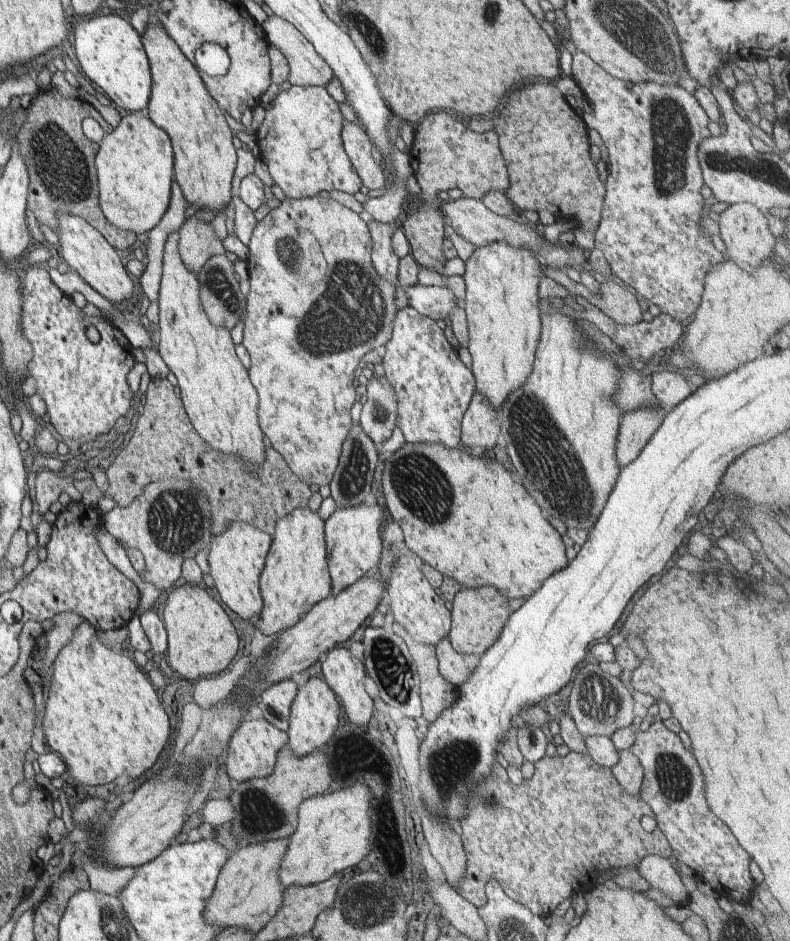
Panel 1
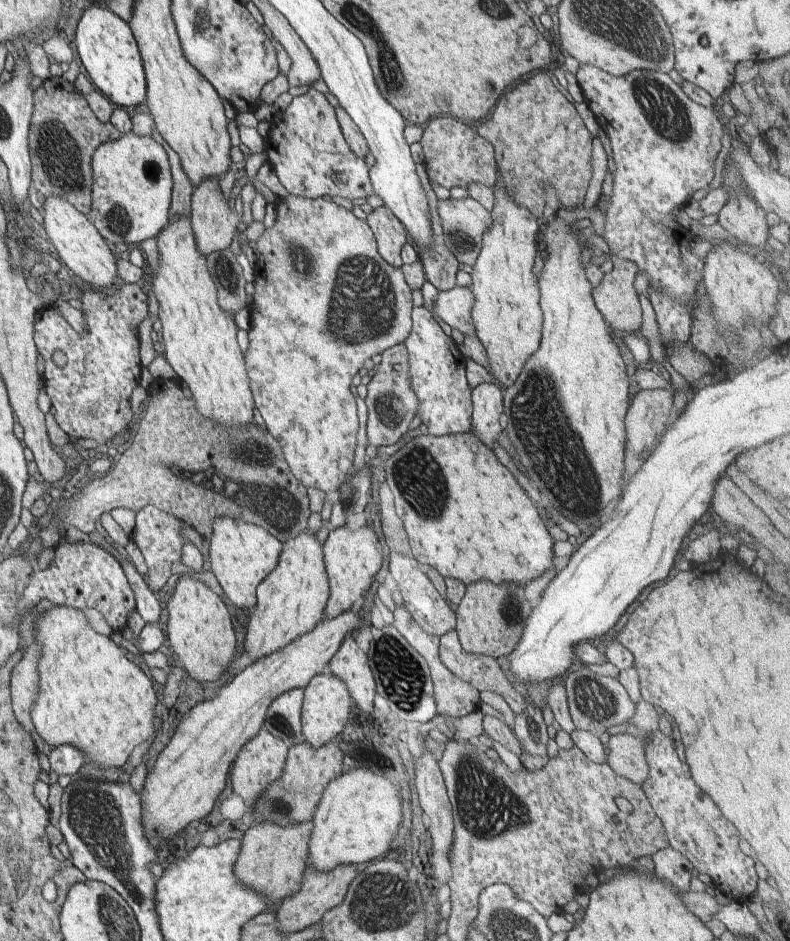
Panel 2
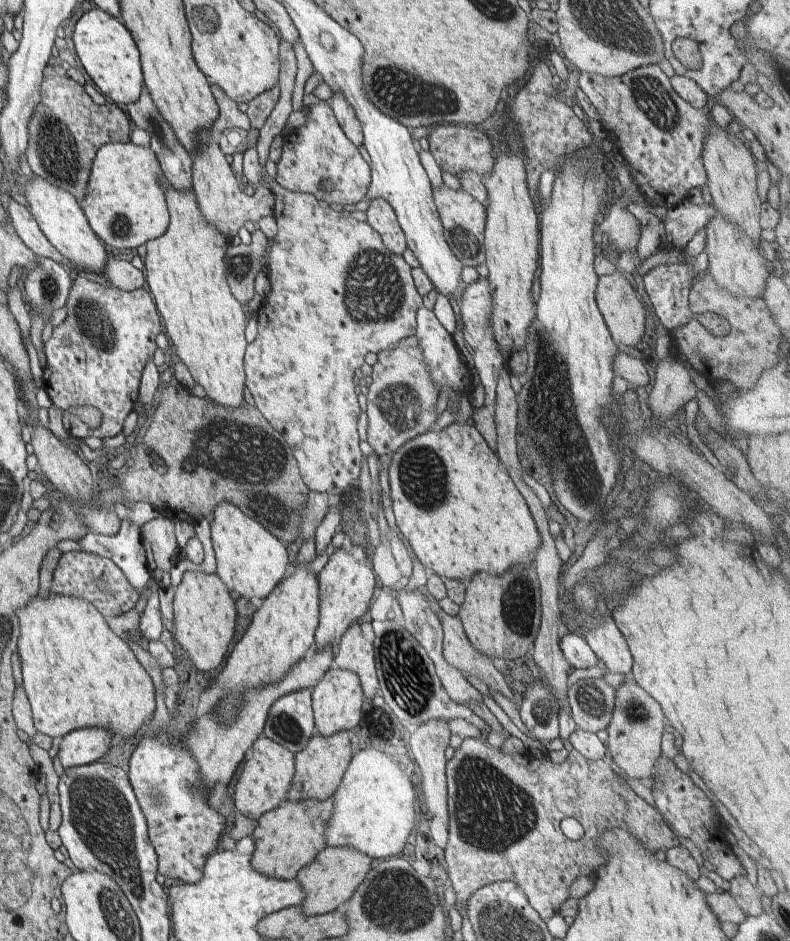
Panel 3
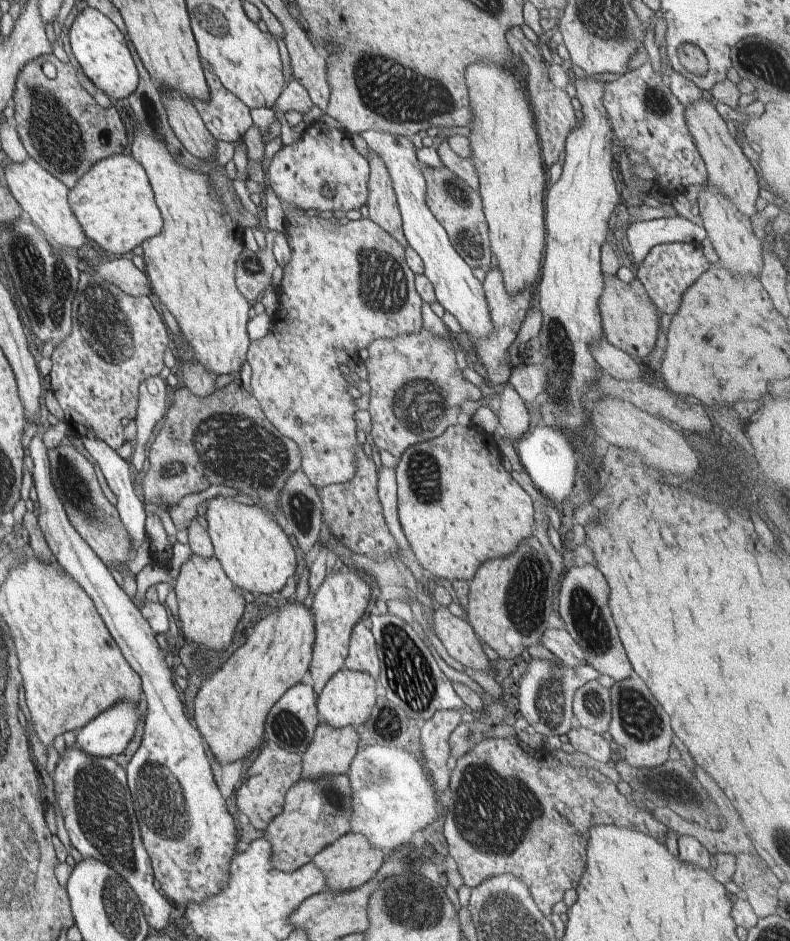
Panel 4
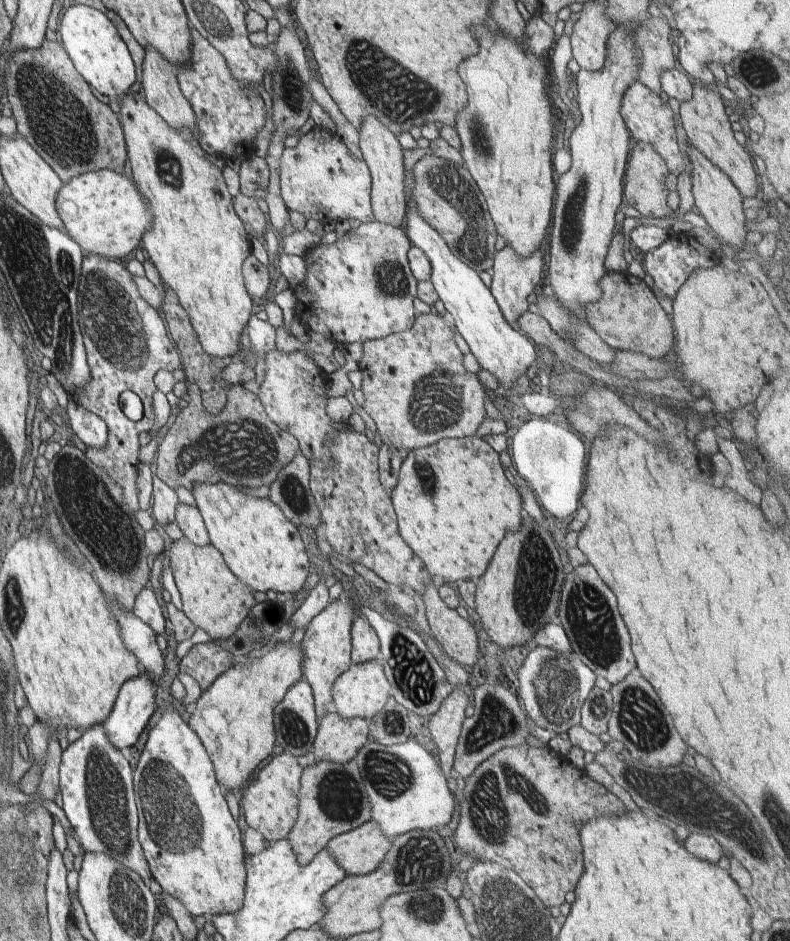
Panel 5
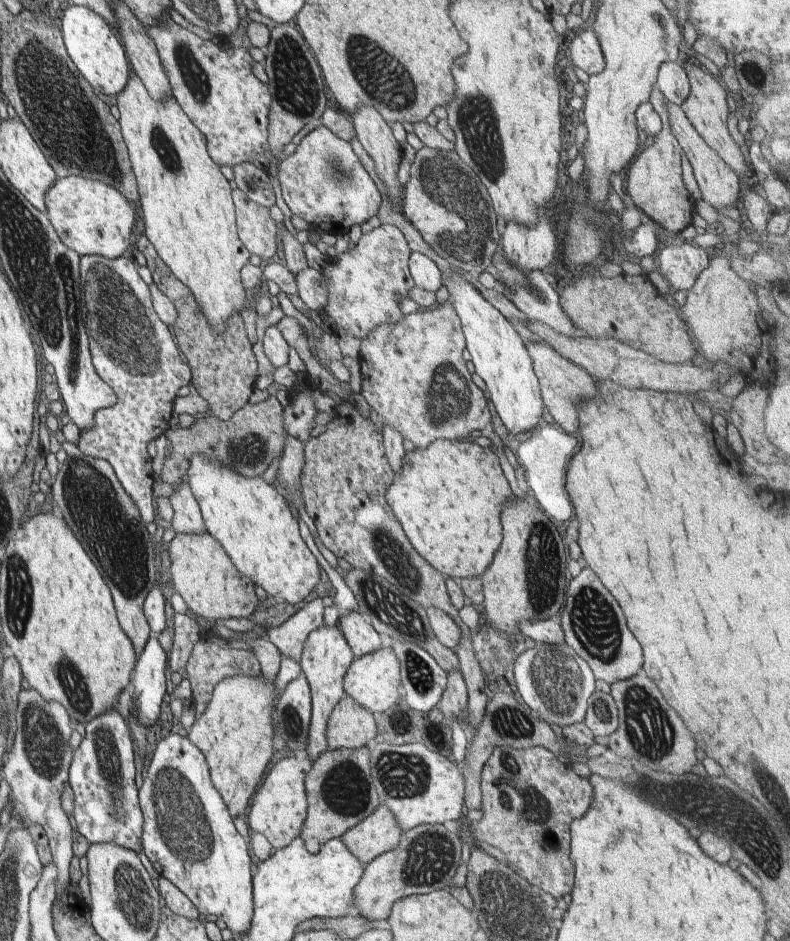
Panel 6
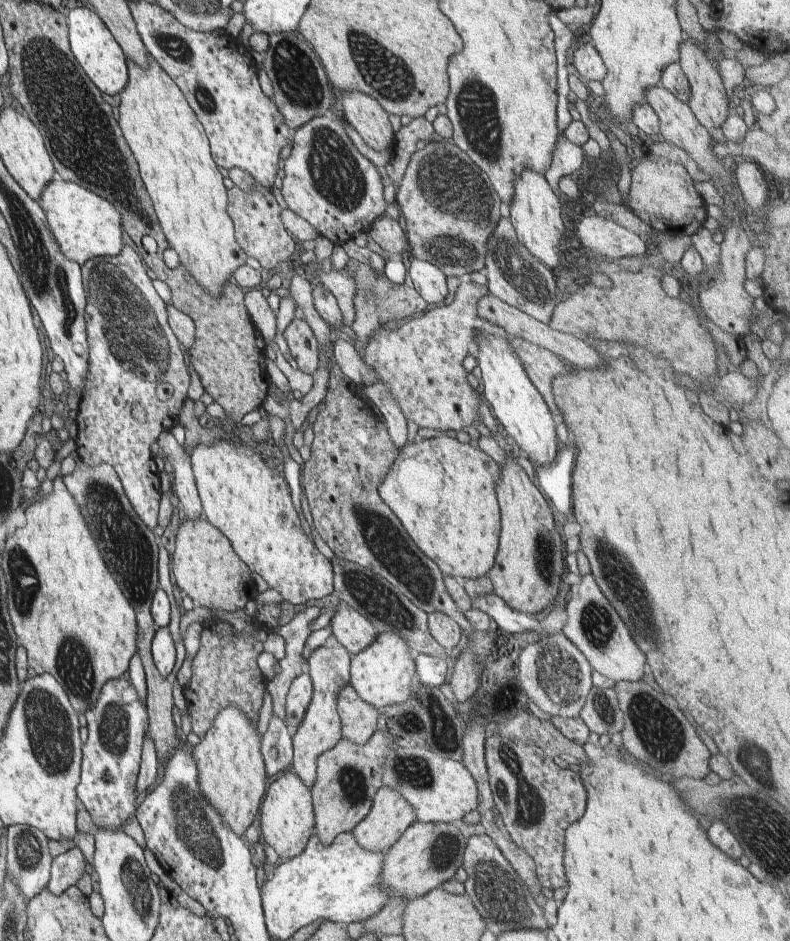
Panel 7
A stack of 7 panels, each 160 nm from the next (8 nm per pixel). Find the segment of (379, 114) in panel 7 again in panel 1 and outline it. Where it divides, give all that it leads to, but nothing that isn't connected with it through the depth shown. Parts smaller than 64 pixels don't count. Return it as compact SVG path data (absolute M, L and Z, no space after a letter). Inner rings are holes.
M372 220L368 223L370 237L372 240L372 266L378 272L380 278L388 280L395 285L398 282L400 259L392 248L392 234L396 232L399 225L393 223L382 223Z

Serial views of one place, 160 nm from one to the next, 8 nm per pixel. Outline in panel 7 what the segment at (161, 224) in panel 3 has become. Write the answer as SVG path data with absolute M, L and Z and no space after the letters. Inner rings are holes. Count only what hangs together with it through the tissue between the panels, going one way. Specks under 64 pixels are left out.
M62 179L50 181L42 189L38 203L62 254L80 266L91 258L118 256L123 249L121 214L108 199Z

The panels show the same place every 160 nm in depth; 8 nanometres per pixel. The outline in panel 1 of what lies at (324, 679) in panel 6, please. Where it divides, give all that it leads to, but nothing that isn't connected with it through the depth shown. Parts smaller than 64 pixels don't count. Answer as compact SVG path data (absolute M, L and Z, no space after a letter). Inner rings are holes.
M379 504L337 508L325 522L325 538L328 546L328 567L331 577L331 594L340 594L346 586L352 586L358 578L366 576L372 568L379 566L382 546L382 530L386 525Z

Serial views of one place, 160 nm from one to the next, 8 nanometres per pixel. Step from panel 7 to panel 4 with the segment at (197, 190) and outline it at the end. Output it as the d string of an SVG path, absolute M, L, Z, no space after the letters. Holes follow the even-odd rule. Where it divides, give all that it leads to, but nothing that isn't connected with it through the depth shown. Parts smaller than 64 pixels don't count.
M137 125L136 128L130 152L133 160L138 162L148 175L164 221L160 234L146 239L143 243L145 273L151 282L152 292L176 318L183 336L194 349L198 363L217 375L240 372L247 360L247 350L251 343L247 333L247 322L252 317L253 305L238 290L235 281L237 258L244 249L244 230L226 210L223 200L213 189L215 182L208 172L197 171L178 162L168 150L166 142L158 140L154 135L146 134Z

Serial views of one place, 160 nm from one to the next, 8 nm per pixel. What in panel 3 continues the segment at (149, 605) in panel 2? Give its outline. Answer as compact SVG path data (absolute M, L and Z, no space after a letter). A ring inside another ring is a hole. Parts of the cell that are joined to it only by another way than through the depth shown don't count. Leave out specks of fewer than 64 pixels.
M121 520L121 527L113 537L90 532L79 544L87 553L112 559L139 592L139 596L147 588L146 582L151 574L141 543L141 528L132 520Z

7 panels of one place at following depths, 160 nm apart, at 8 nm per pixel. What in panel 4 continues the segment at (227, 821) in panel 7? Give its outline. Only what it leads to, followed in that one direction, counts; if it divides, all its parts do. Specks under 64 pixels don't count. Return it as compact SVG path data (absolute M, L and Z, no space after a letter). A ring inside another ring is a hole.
M293 598L279 611L260 619L248 633L246 642L231 654L229 660L213 673L212 678L200 687L195 697L195 721L204 743L223 765L243 761L259 746L267 742L265 738L266 717L275 702L295 684L301 682L309 670L311 652L315 641L313 612Z

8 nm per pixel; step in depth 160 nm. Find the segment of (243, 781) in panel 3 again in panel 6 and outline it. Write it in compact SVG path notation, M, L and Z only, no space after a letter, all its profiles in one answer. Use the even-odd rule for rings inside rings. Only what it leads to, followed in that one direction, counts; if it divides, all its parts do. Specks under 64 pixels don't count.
M305 755L281 759L268 772L266 780L252 796L245 819L254 832L267 838L274 852L286 848L302 832L309 805L305 778L312 765L313 762Z

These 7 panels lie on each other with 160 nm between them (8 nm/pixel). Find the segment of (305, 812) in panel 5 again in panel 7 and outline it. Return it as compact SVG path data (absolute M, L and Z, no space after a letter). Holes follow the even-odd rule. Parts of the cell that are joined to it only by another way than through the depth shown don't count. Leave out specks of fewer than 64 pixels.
M377 730L364 744L342 737L336 746L323 752L317 760L317 779L310 789L315 812L315 834L329 845L342 833L353 828L370 812L375 792L383 784L386 753L392 750L390 736Z

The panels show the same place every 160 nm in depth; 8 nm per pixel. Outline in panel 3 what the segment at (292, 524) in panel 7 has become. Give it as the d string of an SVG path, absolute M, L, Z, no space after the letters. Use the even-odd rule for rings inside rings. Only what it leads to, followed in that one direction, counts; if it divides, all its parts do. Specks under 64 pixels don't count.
M221 502L215 507L210 524L219 578L230 590L244 598L265 599L290 569L286 544L231 502Z

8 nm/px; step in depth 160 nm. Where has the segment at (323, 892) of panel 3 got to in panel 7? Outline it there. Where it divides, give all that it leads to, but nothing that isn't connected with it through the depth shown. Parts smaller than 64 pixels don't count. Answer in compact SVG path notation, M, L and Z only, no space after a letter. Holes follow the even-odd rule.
M382 784L375 792L370 812L352 832L365 849L386 852L416 820L415 810L402 794Z

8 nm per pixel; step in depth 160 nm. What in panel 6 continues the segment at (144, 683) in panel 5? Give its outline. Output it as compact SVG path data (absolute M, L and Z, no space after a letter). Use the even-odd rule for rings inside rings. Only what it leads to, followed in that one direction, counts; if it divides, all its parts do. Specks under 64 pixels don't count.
M156 636L147 640L145 649L138 656L130 682L133 707L138 711L140 722L148 728L159 718L160 704L168 690L166 680L167 652L162 649Z

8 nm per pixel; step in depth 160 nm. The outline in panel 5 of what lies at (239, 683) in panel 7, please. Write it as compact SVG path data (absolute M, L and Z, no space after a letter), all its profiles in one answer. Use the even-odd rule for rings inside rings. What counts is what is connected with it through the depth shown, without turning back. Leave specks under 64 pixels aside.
M210 641L192 646L179 665L180 673L192 676L200 689L206 691L220 674L234 664L234 656L230 652L224 652L216 641Z

